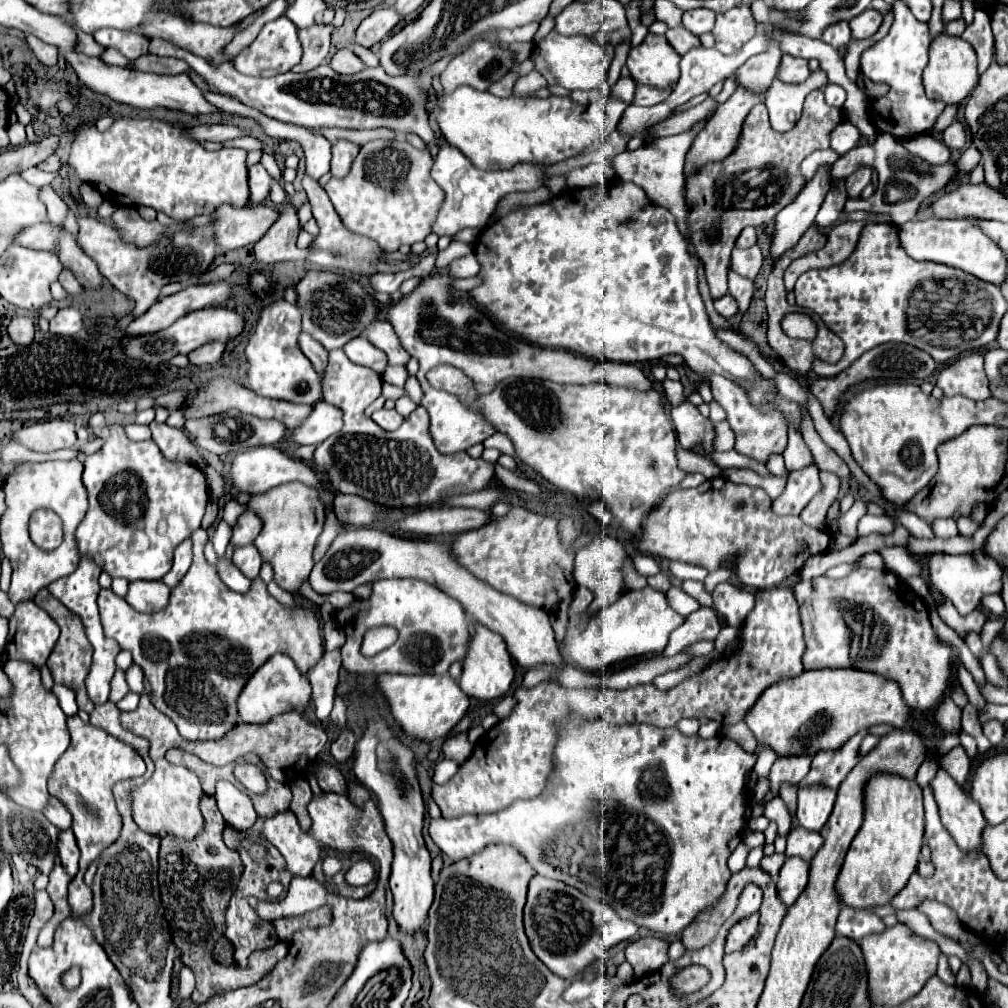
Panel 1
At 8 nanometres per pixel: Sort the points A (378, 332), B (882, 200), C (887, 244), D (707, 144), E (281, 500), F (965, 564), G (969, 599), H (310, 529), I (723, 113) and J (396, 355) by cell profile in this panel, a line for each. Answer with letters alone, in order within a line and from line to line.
A J
B
C
D I
E H
F G

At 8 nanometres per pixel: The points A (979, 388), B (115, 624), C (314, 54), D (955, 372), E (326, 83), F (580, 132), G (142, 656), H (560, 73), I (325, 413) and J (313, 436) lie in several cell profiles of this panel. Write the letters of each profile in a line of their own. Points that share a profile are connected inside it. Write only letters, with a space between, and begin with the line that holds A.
A D
B G
C
E
F
H
I J

